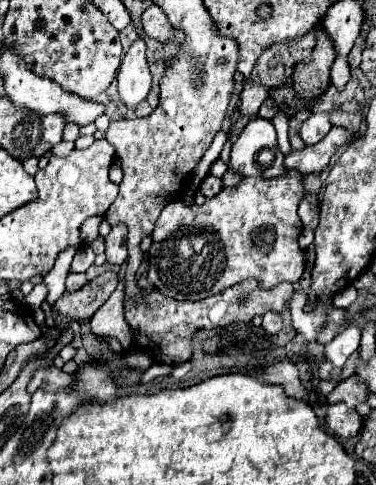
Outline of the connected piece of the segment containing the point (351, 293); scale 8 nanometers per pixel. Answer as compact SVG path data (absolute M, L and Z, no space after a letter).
M354 286L339 290L333 297L333 304L338 308L349 307L357 298L358 291Z

